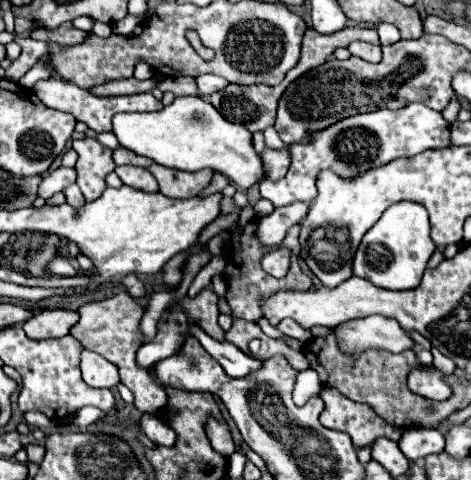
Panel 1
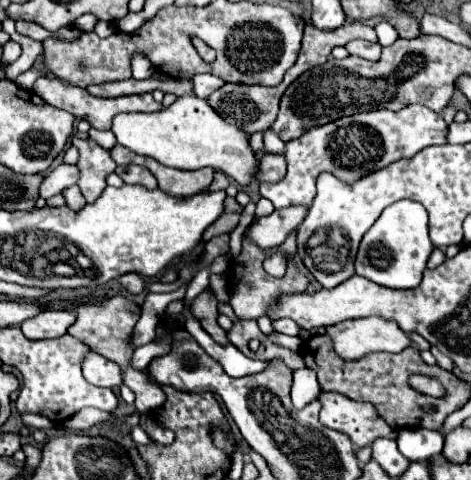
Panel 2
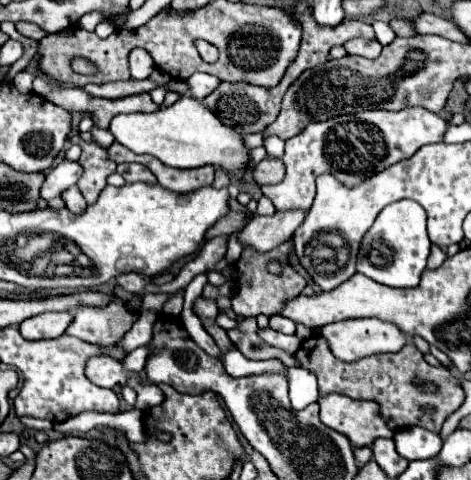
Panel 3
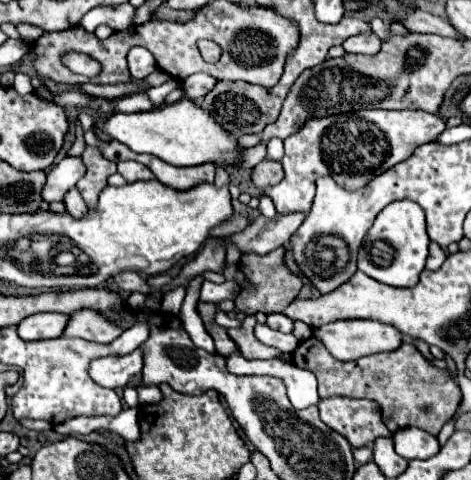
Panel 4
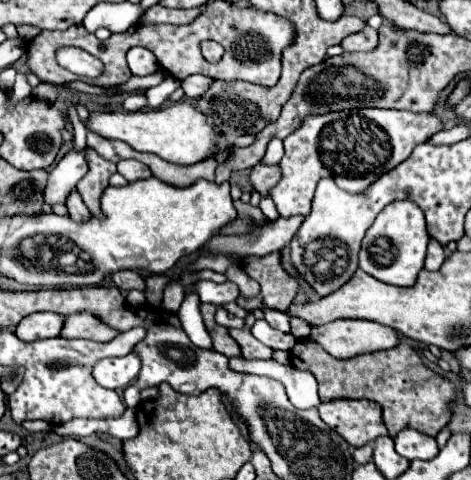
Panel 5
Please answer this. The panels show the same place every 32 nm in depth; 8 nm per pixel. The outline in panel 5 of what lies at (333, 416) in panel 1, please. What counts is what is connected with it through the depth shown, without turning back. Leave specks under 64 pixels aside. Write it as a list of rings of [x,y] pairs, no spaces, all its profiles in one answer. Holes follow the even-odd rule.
[[[332,400],[330,404],[320,404],[320,418],[336,430],[350,446],[360,448],[368,442],[374,442],[378,436],[386,434],[386,426],[382,420],[382,408],[370,400]]]

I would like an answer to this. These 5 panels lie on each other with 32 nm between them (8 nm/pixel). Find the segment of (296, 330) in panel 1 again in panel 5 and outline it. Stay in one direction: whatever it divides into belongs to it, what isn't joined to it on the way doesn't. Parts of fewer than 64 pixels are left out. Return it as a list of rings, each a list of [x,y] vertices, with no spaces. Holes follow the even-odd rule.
[[[264,308],[262,310],[266,322],[276,328],[276,330],[282,330],[282,332],[290,332],[290,322],[288,322],[288,314],[286,312],[280,312],[276,308]]]

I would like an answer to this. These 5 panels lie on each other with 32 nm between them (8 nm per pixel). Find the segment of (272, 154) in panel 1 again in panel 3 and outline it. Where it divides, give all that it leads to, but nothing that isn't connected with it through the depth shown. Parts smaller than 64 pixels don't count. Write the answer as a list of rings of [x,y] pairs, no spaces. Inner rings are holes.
[[[264,158],[256,168],[254,168],[254,182],[258,186],[266,184],[276,184],[284,178],[284,164],[282,160],[276,158]]]

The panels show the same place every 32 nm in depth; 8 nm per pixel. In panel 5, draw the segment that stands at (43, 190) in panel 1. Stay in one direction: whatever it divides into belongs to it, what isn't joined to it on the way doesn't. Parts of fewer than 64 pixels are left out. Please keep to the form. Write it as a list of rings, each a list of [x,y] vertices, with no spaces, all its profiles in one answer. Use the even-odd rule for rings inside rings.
[[[70,150],[52,170],[48,178],[48,186],[44,190],[46,204],[66,204],[68,194],[76,188],[82,176],[88,172],[86,150]]]

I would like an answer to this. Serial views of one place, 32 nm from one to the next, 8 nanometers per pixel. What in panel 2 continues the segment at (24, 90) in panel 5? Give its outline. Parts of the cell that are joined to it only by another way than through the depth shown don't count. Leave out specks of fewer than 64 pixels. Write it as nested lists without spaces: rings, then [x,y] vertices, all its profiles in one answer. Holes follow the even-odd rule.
[[[34,68],[34,70],[30,70],[30,72],[20,74],[20,76],[16,78],[16,84],[18,84],[18,88],[20,88],[20,90],[32,90],[34,80],[36,80],[36,78],[40,78],[40,76],[46,76],[46,72],[44,72],[42,68]]]

